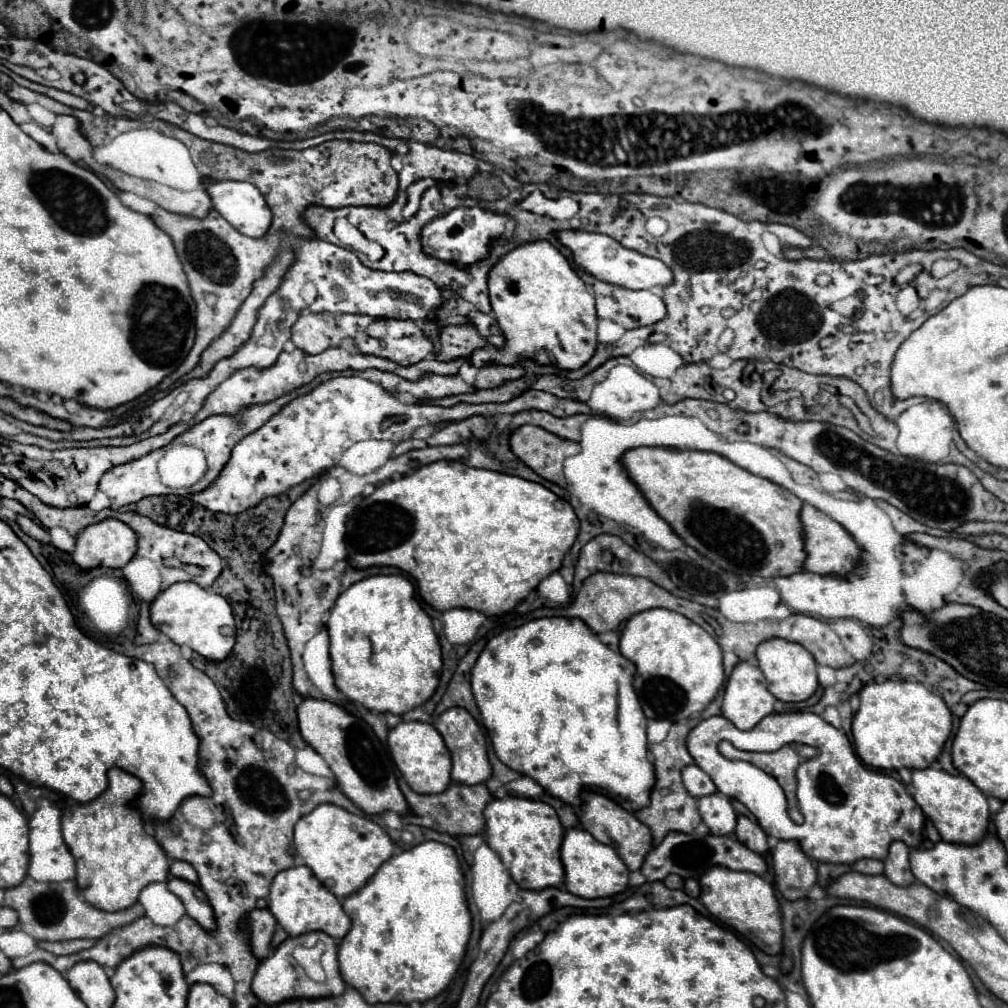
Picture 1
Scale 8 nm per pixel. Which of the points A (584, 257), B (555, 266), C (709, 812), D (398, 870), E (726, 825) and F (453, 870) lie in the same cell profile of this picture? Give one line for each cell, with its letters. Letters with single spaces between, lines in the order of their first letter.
A
B
C E
D F

